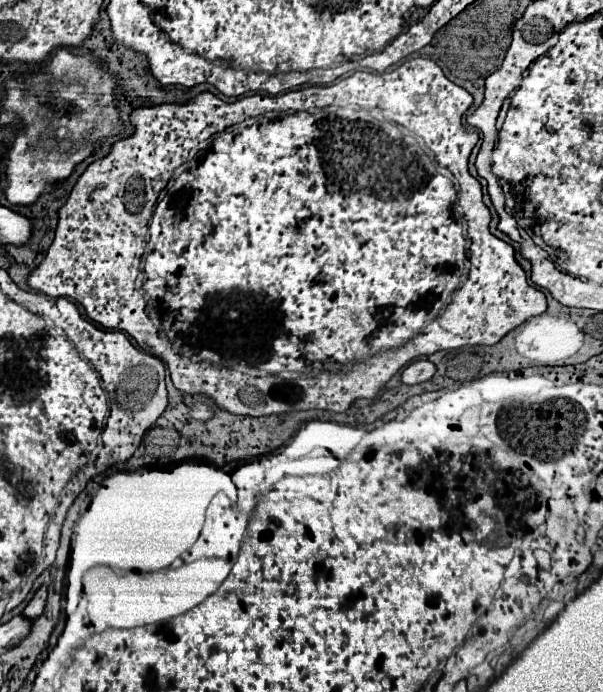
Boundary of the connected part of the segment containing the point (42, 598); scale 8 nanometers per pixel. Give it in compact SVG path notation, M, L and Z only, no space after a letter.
M40 587L40 589L34 593L32 601L24 607L22 615L24 615L26 619L34 621L34 619L36 619L36 617L40 617L40 613L44 611L44 605L46 605L46 587Z

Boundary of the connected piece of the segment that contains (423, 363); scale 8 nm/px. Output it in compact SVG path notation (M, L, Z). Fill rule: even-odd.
M418 359L412 361L404 371L402 371L402 383L406 385L416 385L416 383L424 383L428 379L432 379L432 375L436 373L434 363L430 363L428 359Z

